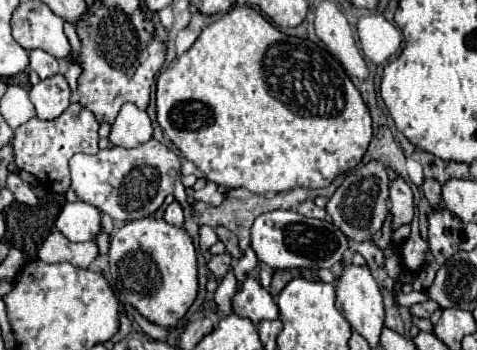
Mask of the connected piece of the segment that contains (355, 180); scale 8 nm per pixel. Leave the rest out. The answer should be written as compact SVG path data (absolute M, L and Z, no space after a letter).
M369 162L359 166L355 172L345 176L343 184L335 190L335 194L329 198L325 210L331 216L333 224L351 240L355 242L367 242L373 238L377 230L381 230L389 210L387 210L387 198L389 198L389 178L387 170L381 162Z

